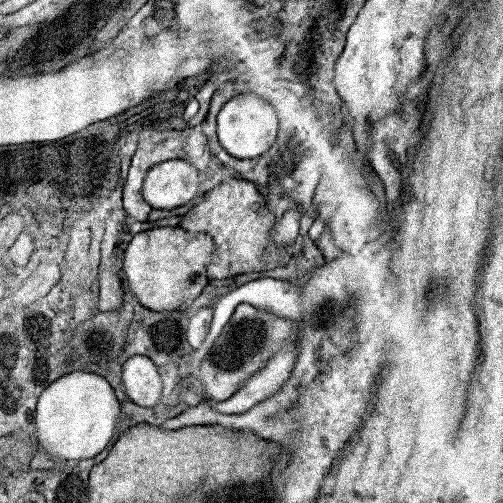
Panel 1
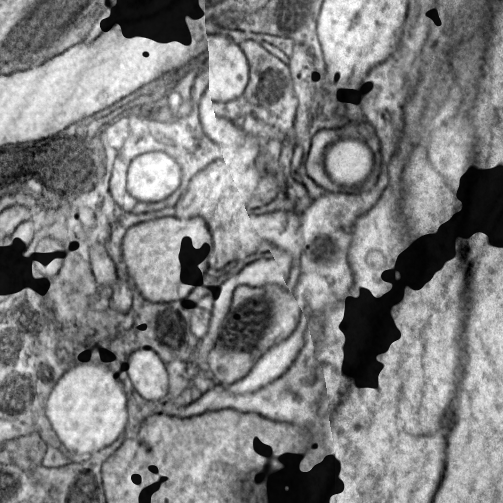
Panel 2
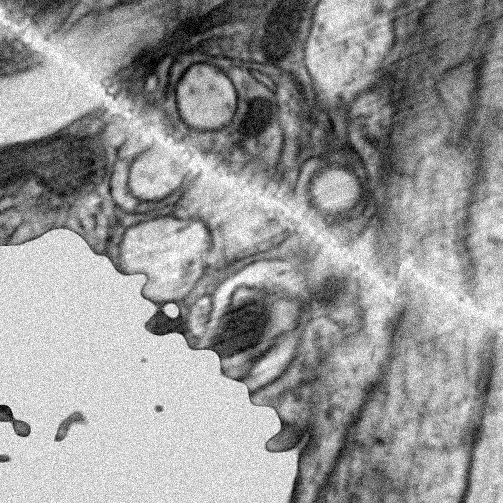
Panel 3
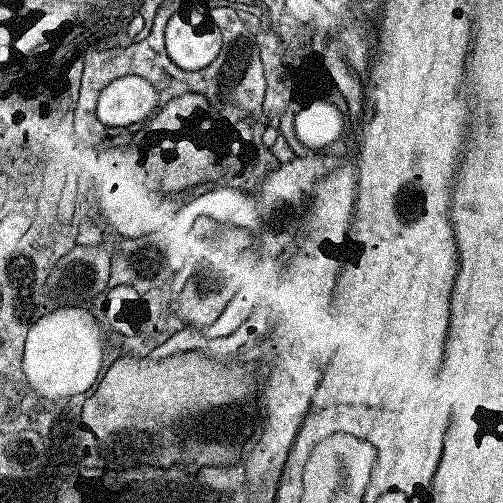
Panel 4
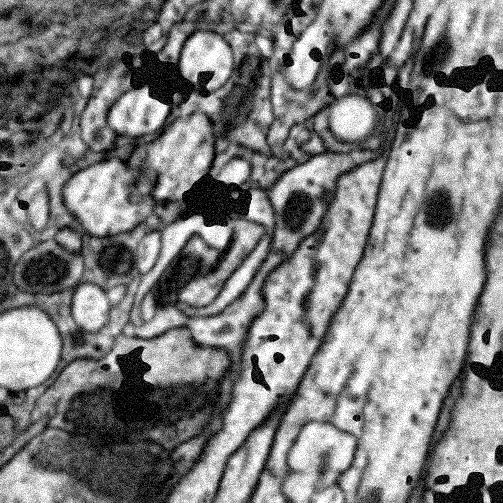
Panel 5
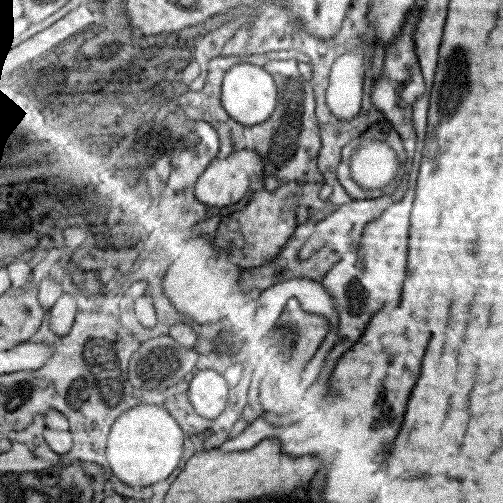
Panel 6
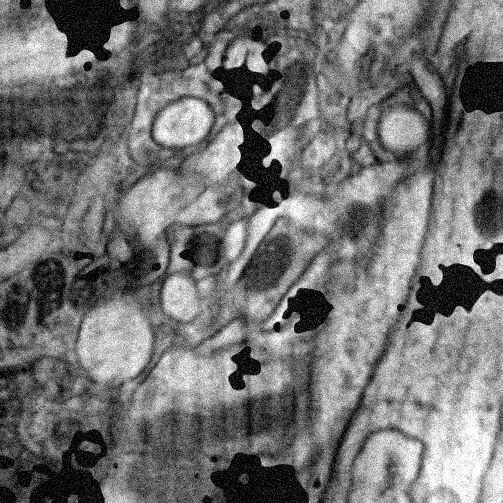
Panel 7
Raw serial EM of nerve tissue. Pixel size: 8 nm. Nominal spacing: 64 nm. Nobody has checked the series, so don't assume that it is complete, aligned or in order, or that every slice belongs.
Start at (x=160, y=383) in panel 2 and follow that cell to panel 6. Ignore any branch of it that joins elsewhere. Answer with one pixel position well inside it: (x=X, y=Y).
(x=208, y=394)

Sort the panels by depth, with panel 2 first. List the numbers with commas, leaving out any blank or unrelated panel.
2, 3, 1, 4, 7, 5, 6

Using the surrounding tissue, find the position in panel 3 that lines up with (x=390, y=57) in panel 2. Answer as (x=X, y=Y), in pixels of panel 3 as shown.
(x=378, y=86)

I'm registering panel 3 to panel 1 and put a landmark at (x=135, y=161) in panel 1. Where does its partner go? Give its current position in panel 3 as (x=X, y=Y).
(x=121, y=153)

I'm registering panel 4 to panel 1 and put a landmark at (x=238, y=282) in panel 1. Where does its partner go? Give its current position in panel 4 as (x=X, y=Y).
(x=196, y=194)

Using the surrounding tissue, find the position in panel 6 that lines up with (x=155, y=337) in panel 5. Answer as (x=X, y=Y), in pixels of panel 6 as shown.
(x=250, y=449)

